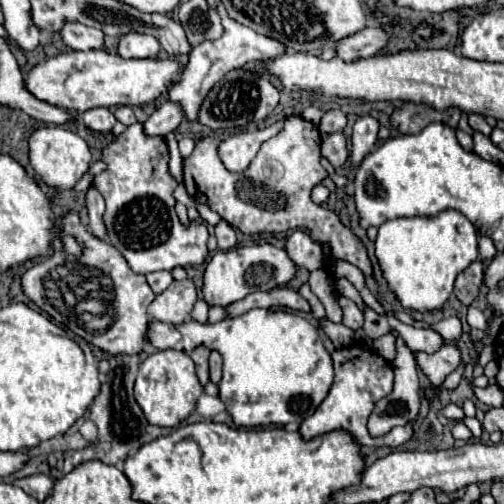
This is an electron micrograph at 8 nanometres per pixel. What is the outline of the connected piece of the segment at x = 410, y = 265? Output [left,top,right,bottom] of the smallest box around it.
[374,209,478,313]

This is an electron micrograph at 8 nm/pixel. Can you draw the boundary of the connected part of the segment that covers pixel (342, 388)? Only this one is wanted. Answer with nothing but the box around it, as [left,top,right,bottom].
[300,343,414,447]

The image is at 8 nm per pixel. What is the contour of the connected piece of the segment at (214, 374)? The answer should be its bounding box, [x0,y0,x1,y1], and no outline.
[210,351,222,383]

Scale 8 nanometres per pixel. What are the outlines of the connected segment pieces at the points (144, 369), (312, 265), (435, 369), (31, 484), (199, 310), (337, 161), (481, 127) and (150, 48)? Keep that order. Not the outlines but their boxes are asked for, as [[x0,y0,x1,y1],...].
[[134,349,204,427],[286,229,322,271],[416,343,462,385],[14,475,54,503],[190,299,208,323],[322,131,348,169],[468,113,492,135],[118,33,160,59]]

